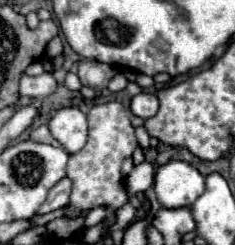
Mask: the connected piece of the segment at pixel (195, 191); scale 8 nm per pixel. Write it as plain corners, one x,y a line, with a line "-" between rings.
168,161
156,171
154,191
162,207
190,207
204,191
204,177
186,161

